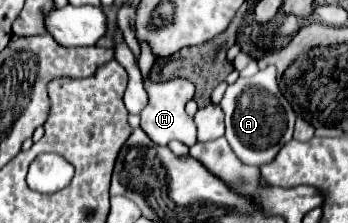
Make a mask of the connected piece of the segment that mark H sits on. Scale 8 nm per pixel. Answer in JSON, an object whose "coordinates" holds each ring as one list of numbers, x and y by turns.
{"coordinates":[[139,41,139,47,141,47,141,53,139,53,139,69,143,73,143,83,145,83,145,89,149,93,149,103,147,107,141,111,141,129,147,133,147,137,157,143,157,145,167,145,171,141,181,141,189,147,193,147,197,143,197,137,195,137,195,123,193,123,193,117,189,117,185,113,185,105,189,99,193,99,195,95,195,85,189,83,187,79,173,79,169,83,151,83,147,79,147,73,155,61,155,55,149,47,149,43,143,43]]}

